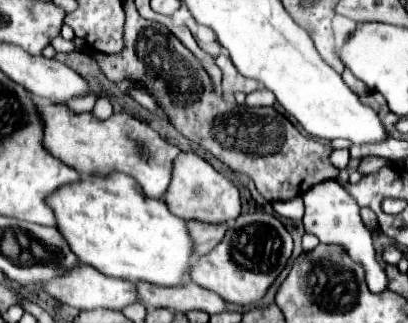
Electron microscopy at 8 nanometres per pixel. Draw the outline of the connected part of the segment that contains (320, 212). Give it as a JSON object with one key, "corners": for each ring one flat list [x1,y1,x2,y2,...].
{"corners":[[325,181,319,183,317,187,311,187,305,195,305,217,303,217,303,225,307,233,313,233,319,237,321,243,333,243,333,245,343,245,351,259,357,259,357,263,361,263,365,267,367,273,367,285,373,293,381,293,387,291,389,279,383,271,383,267,375,261,375,249,373,249,373,241,371,241,371,233,367,231,367,227,361,221,359,215,359,205,357,201,349,195,349,191,345,187,341,187,335,181]]}

